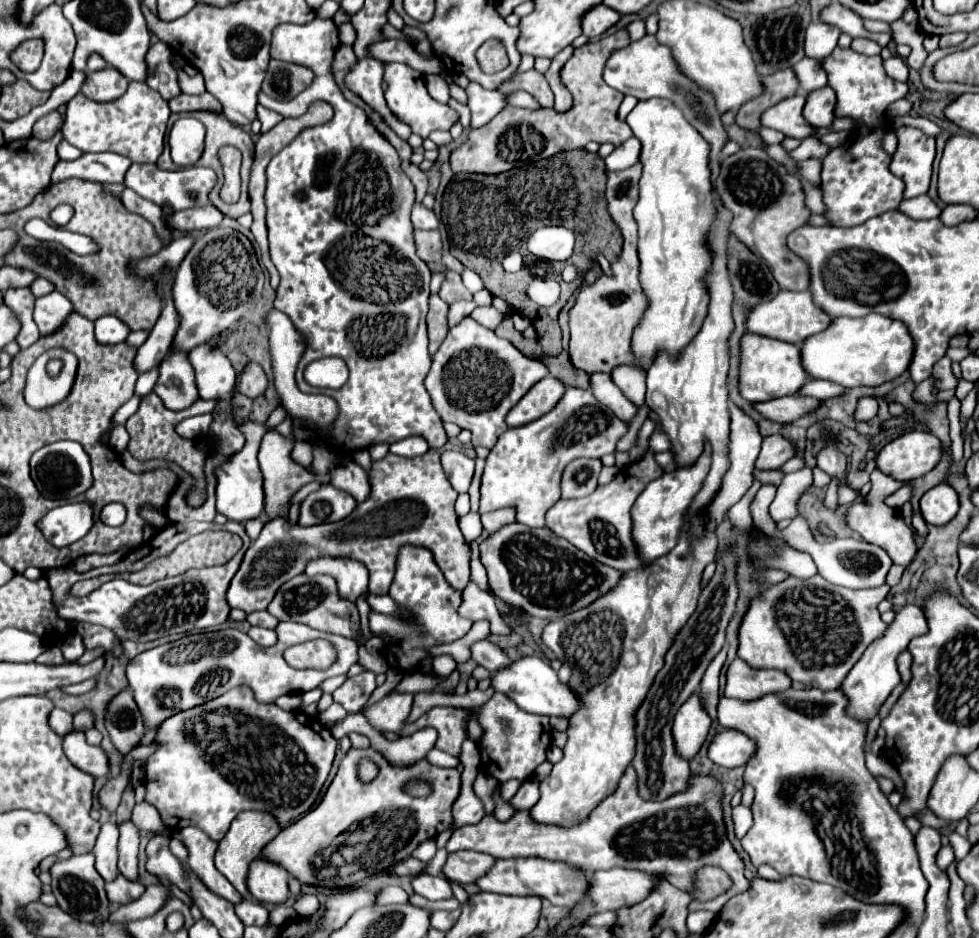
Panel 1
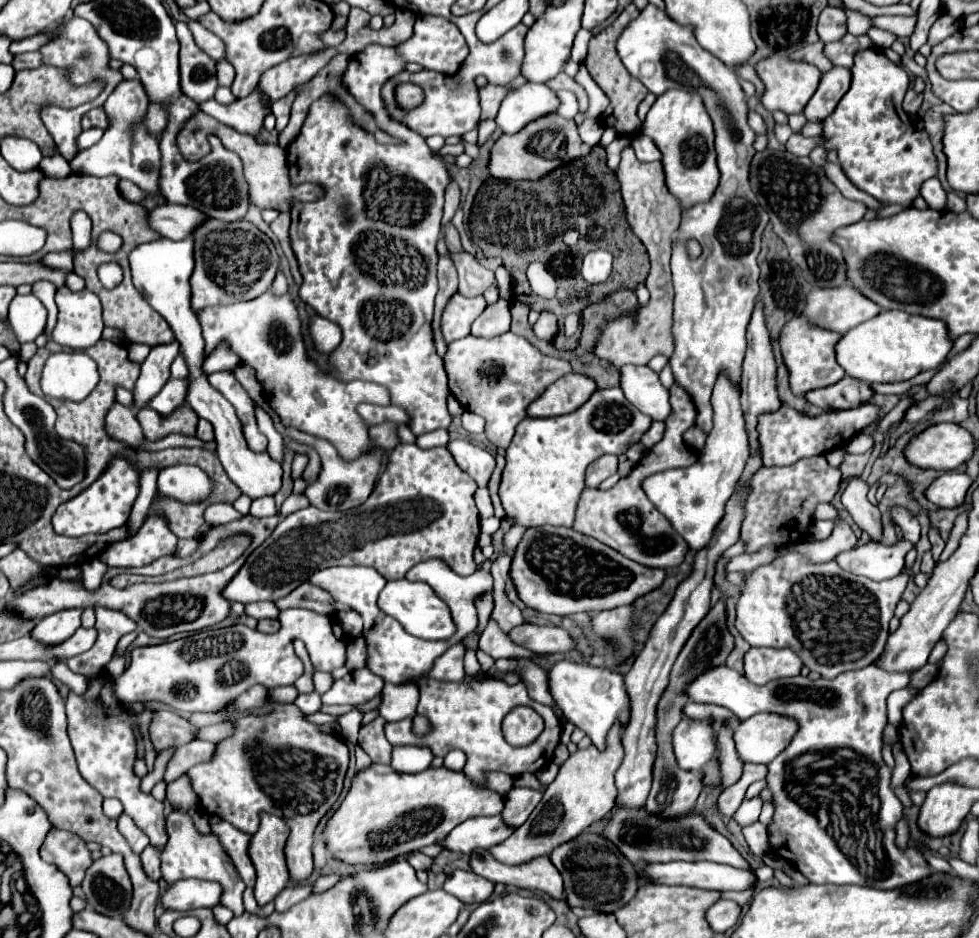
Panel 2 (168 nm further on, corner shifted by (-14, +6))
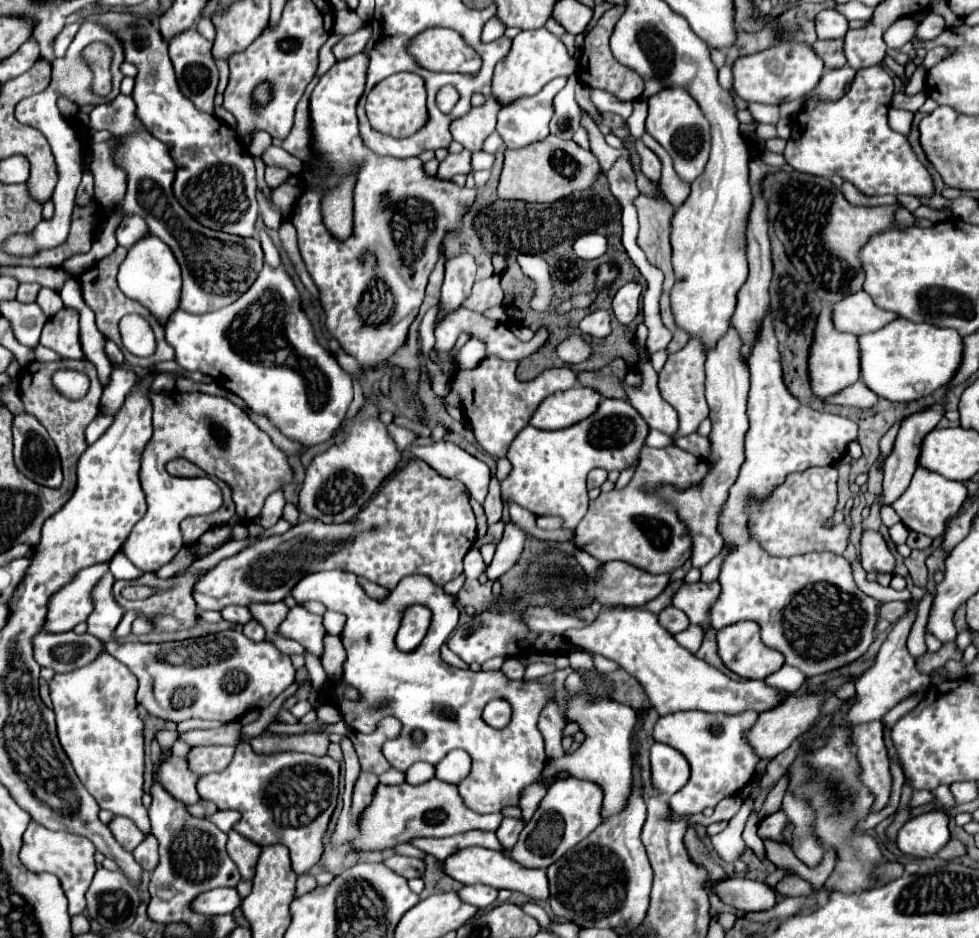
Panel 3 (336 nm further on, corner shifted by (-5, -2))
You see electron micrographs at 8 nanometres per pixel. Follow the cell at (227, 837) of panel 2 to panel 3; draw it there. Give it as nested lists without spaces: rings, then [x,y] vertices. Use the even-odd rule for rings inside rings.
[[[229,830],[229,840],[227,840],[227,854],[235,862],[235,866],[241,872],[241,880],[251,880],[257,864],[257,856],[261,846],[253,844],[251,840],[245,840],[241,834],[235,830]]]

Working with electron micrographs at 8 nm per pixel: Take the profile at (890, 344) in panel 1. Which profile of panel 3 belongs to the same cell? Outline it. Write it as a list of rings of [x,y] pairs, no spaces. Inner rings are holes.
[[[895,318],[881,330],[859,336],[861,380],[881,398],[893,402],[917,400],[945,386],[953,378],[961,362],[961,352],[963,338],[957,330]]]

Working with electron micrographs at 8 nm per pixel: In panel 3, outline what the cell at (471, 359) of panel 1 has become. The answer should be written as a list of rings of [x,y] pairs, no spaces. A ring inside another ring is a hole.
[[[487,356],[473,370],[457,370],[451,380],[451,390],[459,394],[463,414],[469,420],[479,446],[493,458],[503,458],[507,454],[509,444],[513,442],[517,432],[527,426],[531,414],[535,412],[543,398],[551,396],[557,390],[569,390],[577,382],[575,374],[565,366],[545,370],[529,382],[519,382],[515,370],[517,362]]]

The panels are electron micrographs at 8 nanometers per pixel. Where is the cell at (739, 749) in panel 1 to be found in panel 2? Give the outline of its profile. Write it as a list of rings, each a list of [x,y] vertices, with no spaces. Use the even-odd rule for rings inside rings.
[[[772,712],[754,714],[744,720],[734,732],[734,742],[740,760],[754,764],[770,764],[794,738],[798,722]]]

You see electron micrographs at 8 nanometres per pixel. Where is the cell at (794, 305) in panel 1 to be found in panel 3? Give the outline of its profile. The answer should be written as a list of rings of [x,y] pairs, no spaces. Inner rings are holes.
[[[863,290],[845,296],[841,302],[831,304],[831,308],[833,308],[833,326],[839,332],[851,332],[855,336],[879,330],[893,318],[897,318],[897,314],[877,308],[871,296]]]

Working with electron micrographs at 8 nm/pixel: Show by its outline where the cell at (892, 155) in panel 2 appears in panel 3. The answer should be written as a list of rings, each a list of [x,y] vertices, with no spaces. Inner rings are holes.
[[[875,64],[857,70],[849,92],[841,100],[827,104],[805,102],[805,112],[797,114],[791,138],[783,150],[787,164],[817,176],[835,172],[867,196],[933,196],[935,186],[929,170],[919,162],[907,138],[889,128],[887,114],[893,92],[893,78],[881,64]]]

